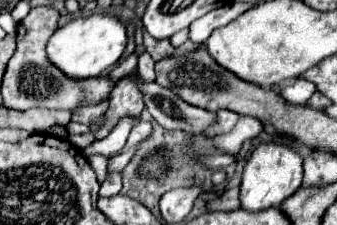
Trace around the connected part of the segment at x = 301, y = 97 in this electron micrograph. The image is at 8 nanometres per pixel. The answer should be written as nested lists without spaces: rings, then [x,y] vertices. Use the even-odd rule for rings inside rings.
[[[297,79],[297,81],[289,83],[287,87],[283,87],[281,97],[287,99],[289,105],[305,105],[311,99],[313,93],[315,93],[315,85],[313,83]]]

